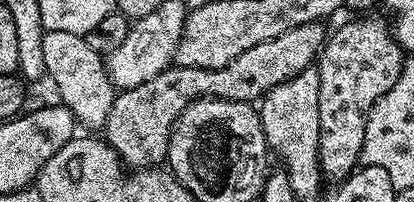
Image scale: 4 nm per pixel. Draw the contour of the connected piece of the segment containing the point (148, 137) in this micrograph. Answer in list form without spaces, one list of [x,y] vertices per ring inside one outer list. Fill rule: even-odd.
[[[320,21],[298,25],[270,41],[262,41],[262,45],[254,49],[246,49],[242,57],[218,69],[173,65],[142,85],[123,88],[110,109],[110,117],[106,117],[103,138],[129,168],[152,169],[163,164],[168,157],[175,123],[188,105],[206,97],[255,104],[275,86],[282,85],[317,62],[320,48],[326,42],[324,26]]]

